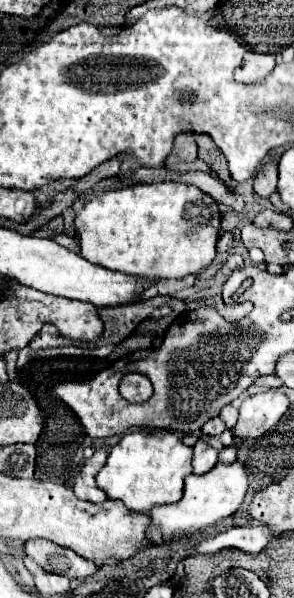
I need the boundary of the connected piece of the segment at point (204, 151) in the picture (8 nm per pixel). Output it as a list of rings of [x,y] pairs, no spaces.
[[[196,134],[196,144],[198,144],[198,158],[204,160],[216,174],[218,178],[230,186],[232,178],[230,178],[230,172],[228,172],[228,164],[226,164],[226,158],[224,154],[214,146],[212,138],[208,134]]]

